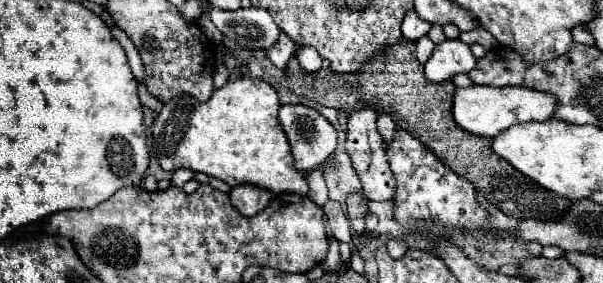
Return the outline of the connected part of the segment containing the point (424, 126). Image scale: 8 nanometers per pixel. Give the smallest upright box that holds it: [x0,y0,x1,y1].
[285,40,571,220]

